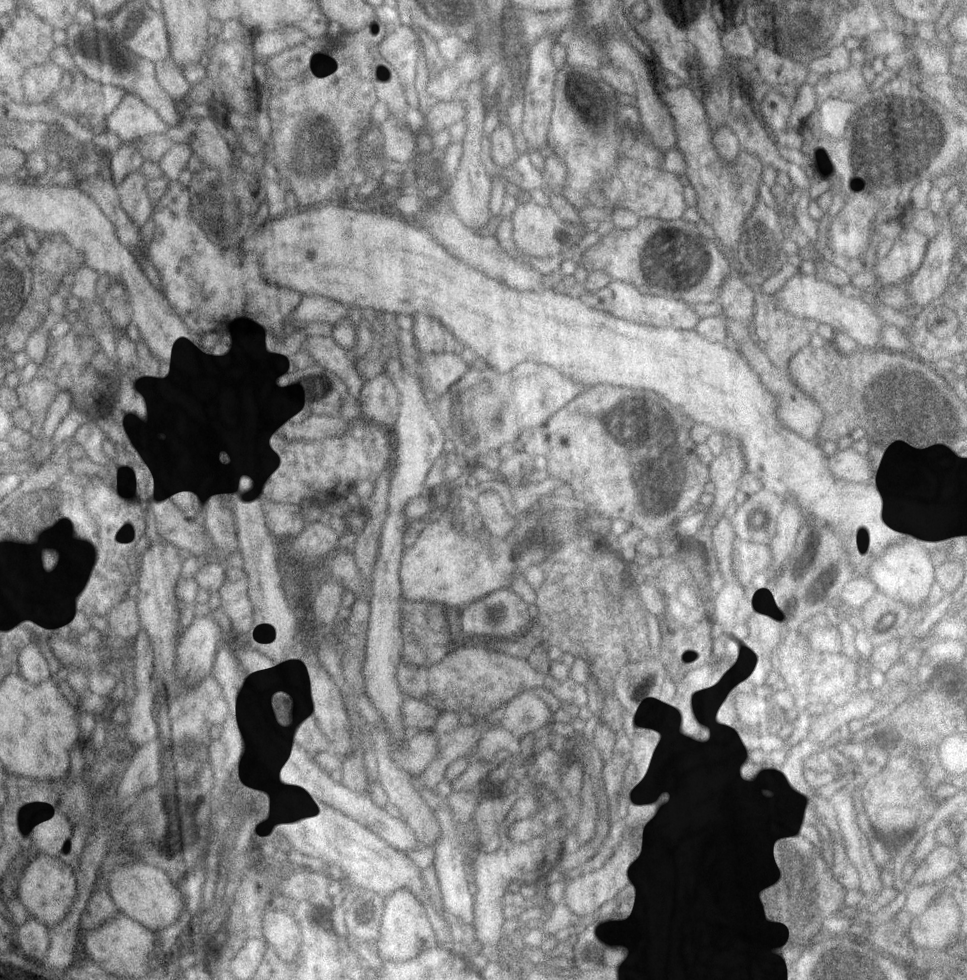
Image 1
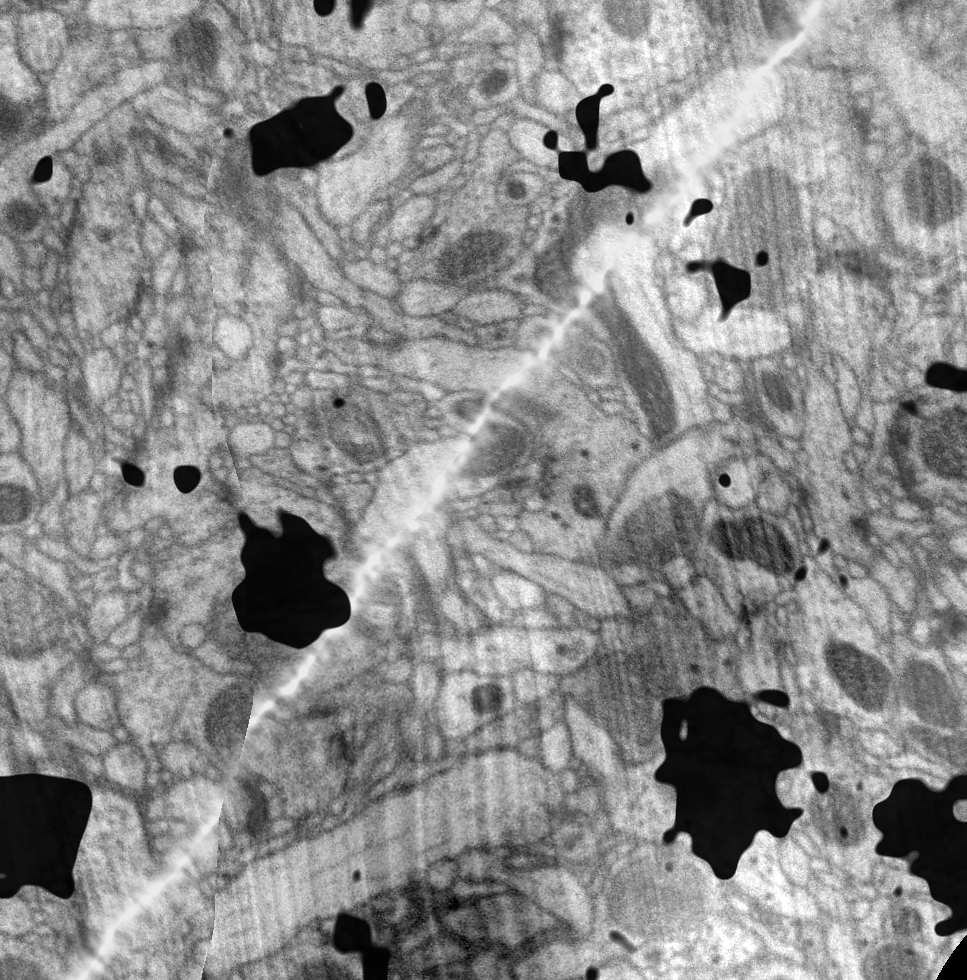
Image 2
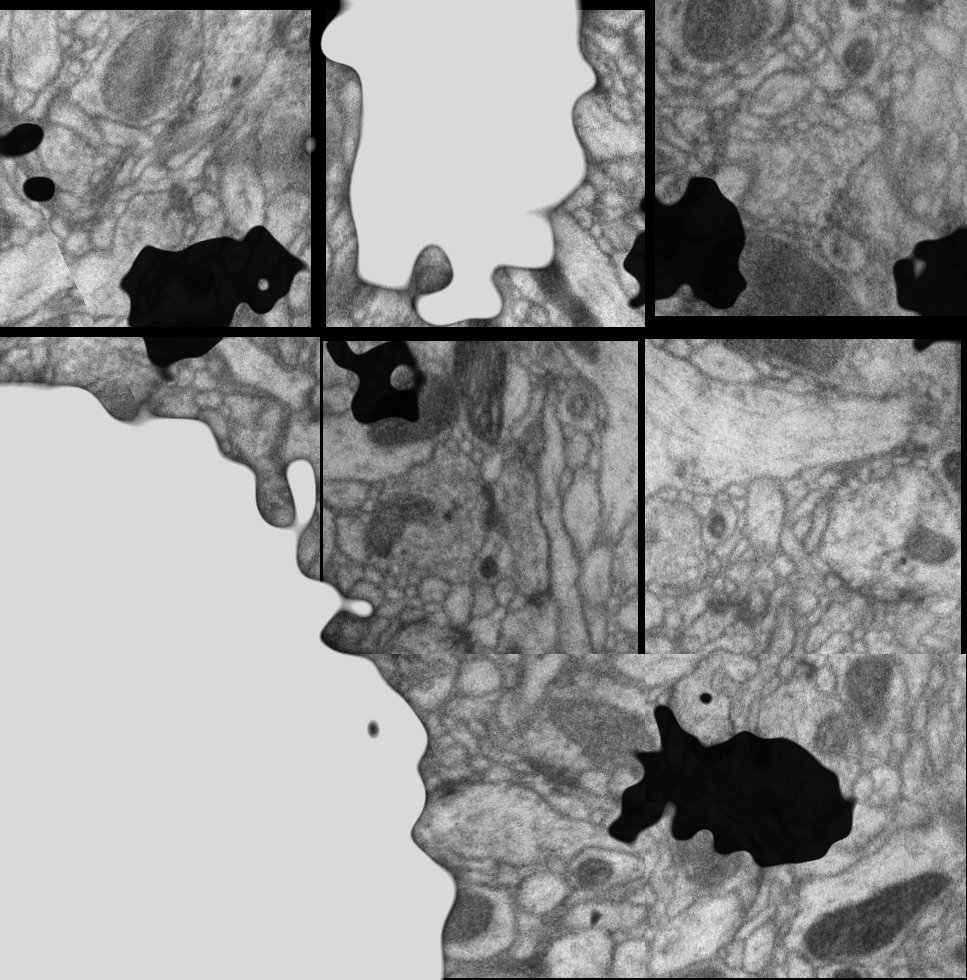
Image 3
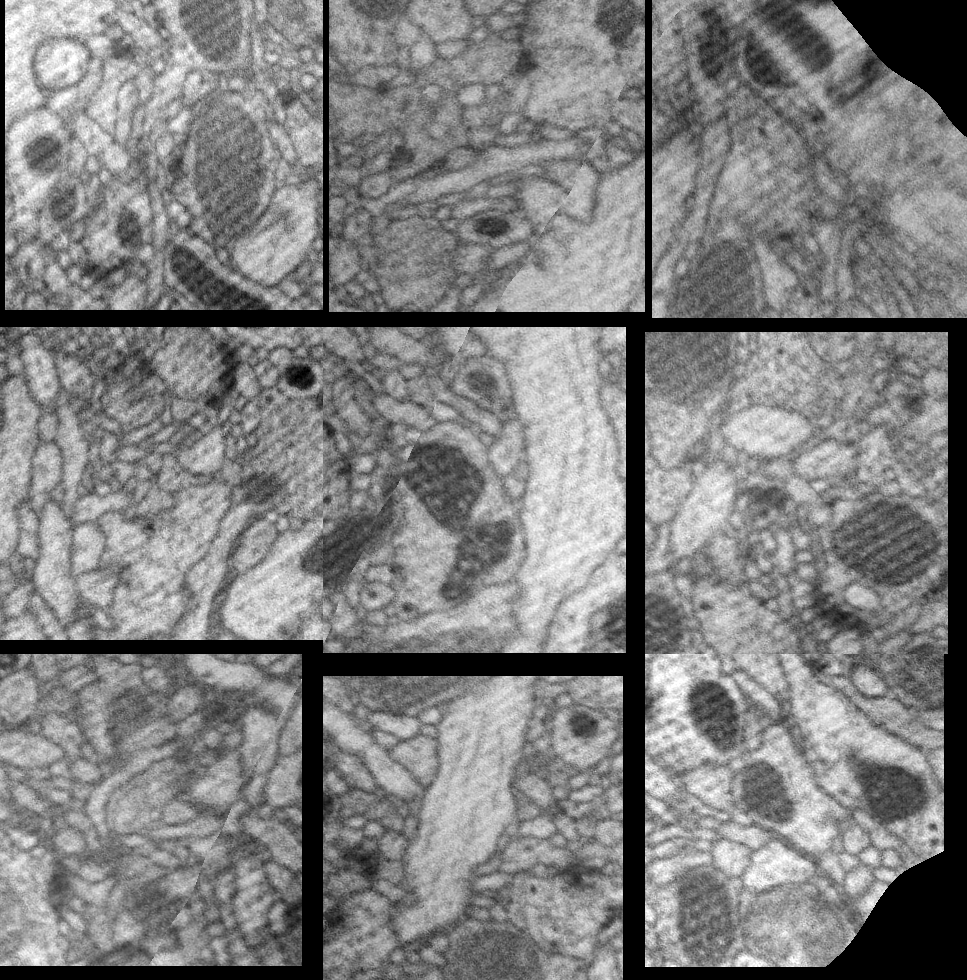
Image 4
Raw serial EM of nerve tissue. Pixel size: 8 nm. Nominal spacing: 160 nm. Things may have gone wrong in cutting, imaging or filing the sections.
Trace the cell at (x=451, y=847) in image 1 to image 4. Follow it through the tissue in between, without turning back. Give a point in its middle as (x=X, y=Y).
(x=41, y=382)

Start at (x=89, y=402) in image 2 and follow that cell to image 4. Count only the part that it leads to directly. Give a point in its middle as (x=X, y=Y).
(x=123, y=303)

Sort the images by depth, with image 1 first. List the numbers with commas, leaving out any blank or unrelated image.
1, 4, 3, 2

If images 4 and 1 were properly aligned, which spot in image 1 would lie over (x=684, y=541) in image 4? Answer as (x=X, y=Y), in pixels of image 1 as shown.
(x=765, y=291)

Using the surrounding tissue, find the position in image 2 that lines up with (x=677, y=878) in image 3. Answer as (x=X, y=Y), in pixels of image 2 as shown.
(x=153, y=56)

